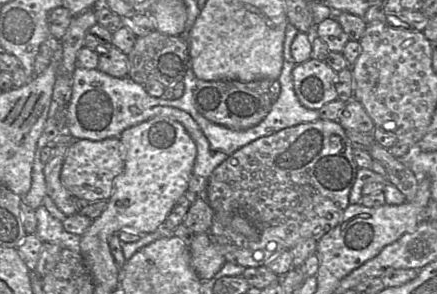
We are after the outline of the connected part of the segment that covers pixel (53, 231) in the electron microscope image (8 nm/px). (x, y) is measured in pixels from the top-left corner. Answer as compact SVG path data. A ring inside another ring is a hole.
M45 206L35 209L35 216L38 222L35 235L42 243L53 243L62 249L80 253L81 236L67 232L62 222L53 217Z

